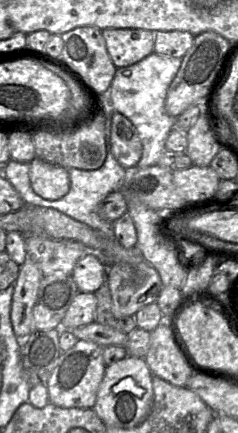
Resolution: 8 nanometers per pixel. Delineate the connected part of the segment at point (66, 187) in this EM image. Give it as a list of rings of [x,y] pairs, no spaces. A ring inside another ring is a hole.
[[[38,157],[30,162],[29,177],[34,192],[47,200],[61,199],[70,190],[68,169]]]

